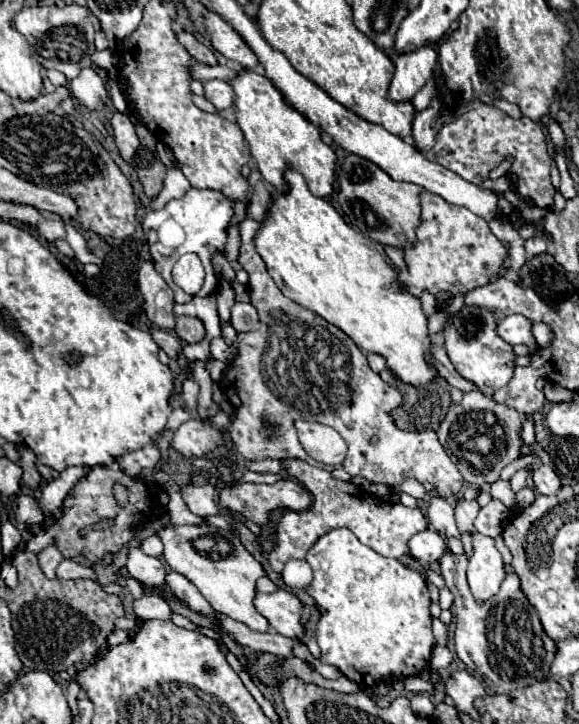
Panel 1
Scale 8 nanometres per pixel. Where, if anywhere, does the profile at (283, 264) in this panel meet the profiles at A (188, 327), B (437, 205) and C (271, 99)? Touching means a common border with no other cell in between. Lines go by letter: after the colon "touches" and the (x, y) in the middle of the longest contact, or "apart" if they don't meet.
A: apart
B: touches (401, 287)
C: touches (304, 181)

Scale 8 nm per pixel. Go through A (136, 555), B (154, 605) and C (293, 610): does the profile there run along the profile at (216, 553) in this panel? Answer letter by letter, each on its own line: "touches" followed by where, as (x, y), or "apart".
A: touches (164, 563)
B: apart
C: touches (260, 613)

